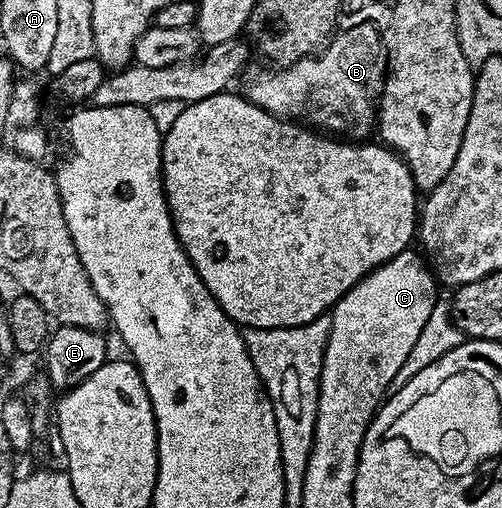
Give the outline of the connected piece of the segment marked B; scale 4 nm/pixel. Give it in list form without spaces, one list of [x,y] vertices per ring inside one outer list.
[[[365,23],[338,31],[316,54],[295,61],[289,67],[278,67],[271,71],[273,72],[257,68],[254,72],[246,71],[243,76],[245,99],[267,110],[267,114],[278,116],[280,120],[303,124],[321,134],[344,138],[349,142],[365,142],[374,135],[375,125],[378,123],[379,97],[387,73],[387,53],[375,24]]]

